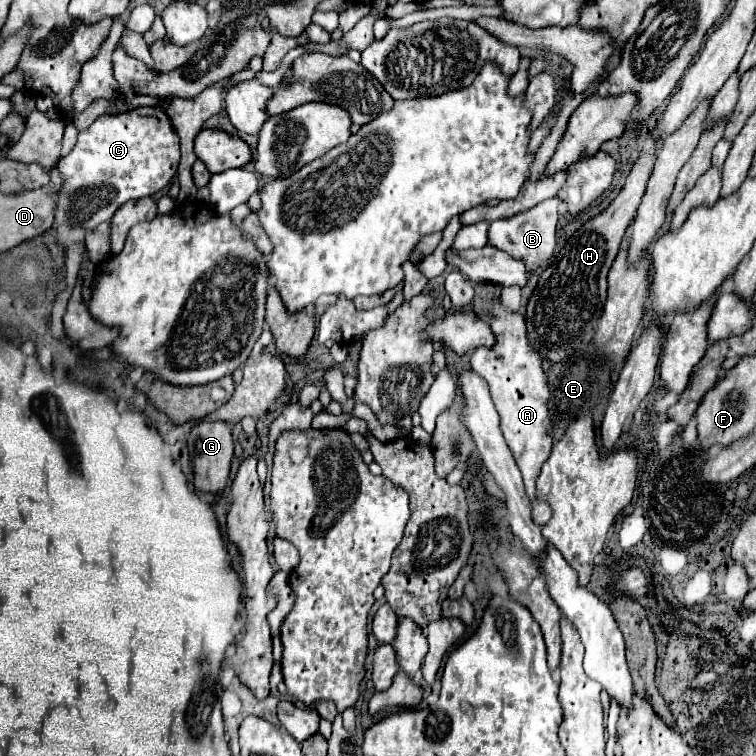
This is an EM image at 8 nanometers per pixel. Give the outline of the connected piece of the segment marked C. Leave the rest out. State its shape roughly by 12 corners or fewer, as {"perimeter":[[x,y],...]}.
{"perimeter":[[162,107],[98,117],[58,163],[58,243],[176,175]]}

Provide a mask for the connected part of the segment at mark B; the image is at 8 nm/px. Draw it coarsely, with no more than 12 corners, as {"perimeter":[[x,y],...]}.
{"perimeter":[[558,197],[490,223],[488,243],[530,273],[556,247]]}

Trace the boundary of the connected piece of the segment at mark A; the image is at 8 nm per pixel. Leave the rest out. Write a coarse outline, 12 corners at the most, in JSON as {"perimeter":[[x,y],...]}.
{"perimeter":[[492,303],[496,345],[470,369],[490,385],[502,435],[546,525],[536,477],[552,449],[548,377],[524,317]]}

